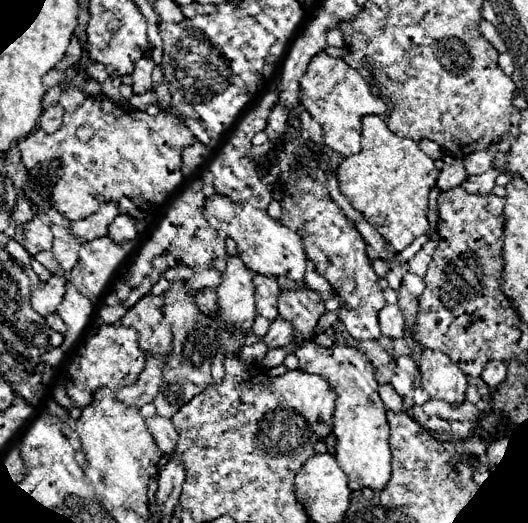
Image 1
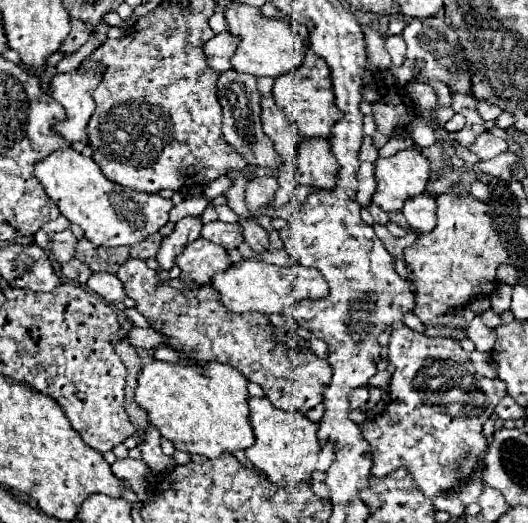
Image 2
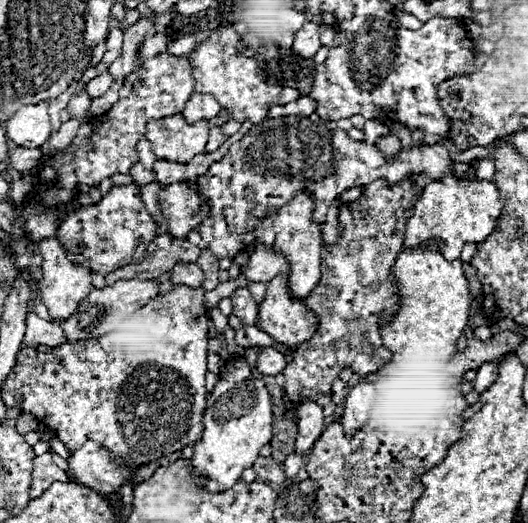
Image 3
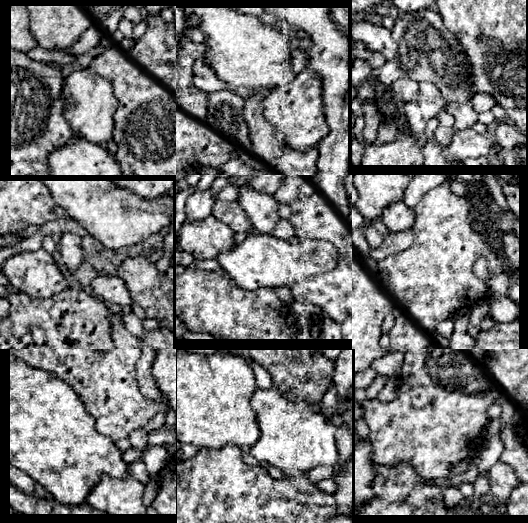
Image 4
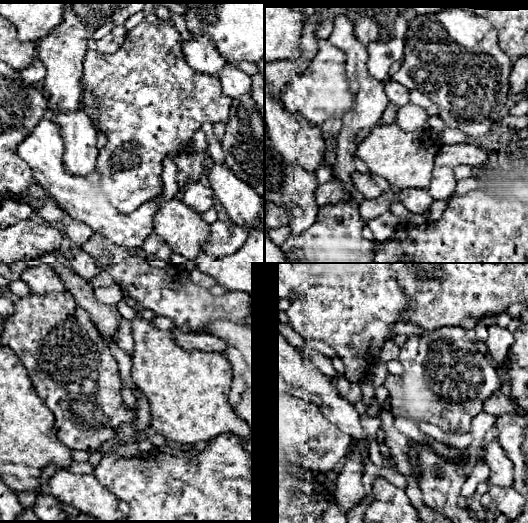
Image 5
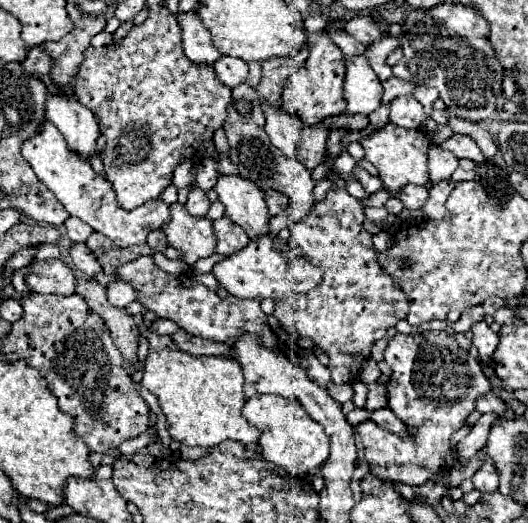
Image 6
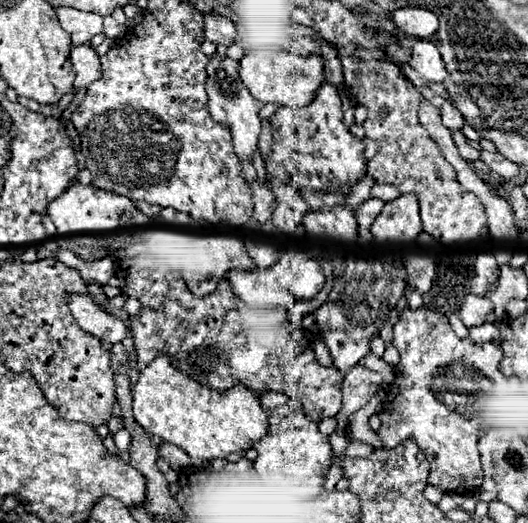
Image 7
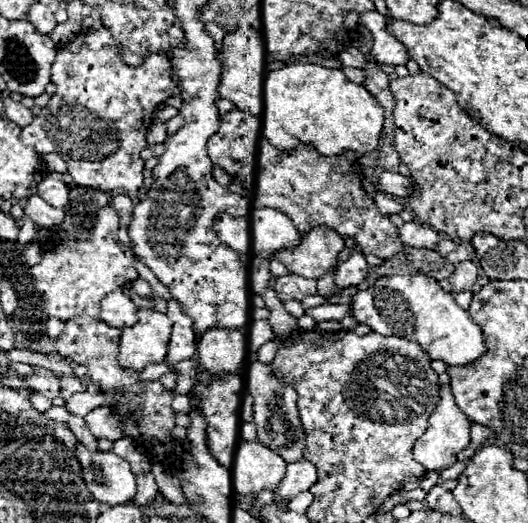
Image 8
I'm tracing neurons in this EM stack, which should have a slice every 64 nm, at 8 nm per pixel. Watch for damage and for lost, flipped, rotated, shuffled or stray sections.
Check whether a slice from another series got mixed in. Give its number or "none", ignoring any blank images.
none

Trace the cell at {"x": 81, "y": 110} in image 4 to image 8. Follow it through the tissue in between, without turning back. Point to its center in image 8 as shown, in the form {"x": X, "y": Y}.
{"x": 447, "y": 434}

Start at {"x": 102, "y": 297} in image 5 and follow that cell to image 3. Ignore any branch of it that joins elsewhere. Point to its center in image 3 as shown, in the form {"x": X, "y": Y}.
{"x": 310, "y": 414}

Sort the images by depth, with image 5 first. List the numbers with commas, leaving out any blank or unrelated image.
5, 6, 1, 4, 2, 8, 3, 7

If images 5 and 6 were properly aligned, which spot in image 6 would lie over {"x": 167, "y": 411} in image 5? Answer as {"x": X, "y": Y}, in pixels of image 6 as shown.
{"x": 180, "y": 415}

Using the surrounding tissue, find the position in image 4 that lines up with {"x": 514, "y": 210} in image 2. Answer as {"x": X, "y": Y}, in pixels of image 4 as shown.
{"x": 497, "y": 217}

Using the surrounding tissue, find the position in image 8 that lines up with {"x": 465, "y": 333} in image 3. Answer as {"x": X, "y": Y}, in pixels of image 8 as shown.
{"x": 350, "y": 70}

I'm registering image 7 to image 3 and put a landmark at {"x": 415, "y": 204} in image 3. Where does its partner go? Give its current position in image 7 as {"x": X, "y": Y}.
{"x": 302, "y": 406}

